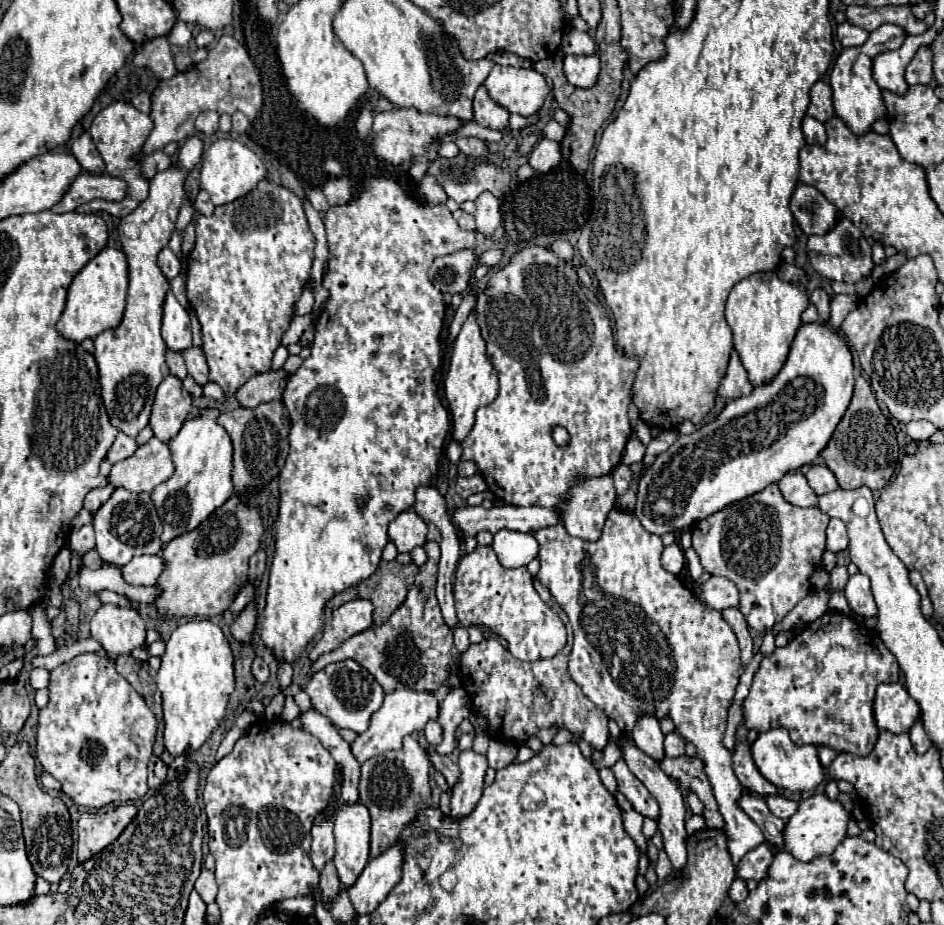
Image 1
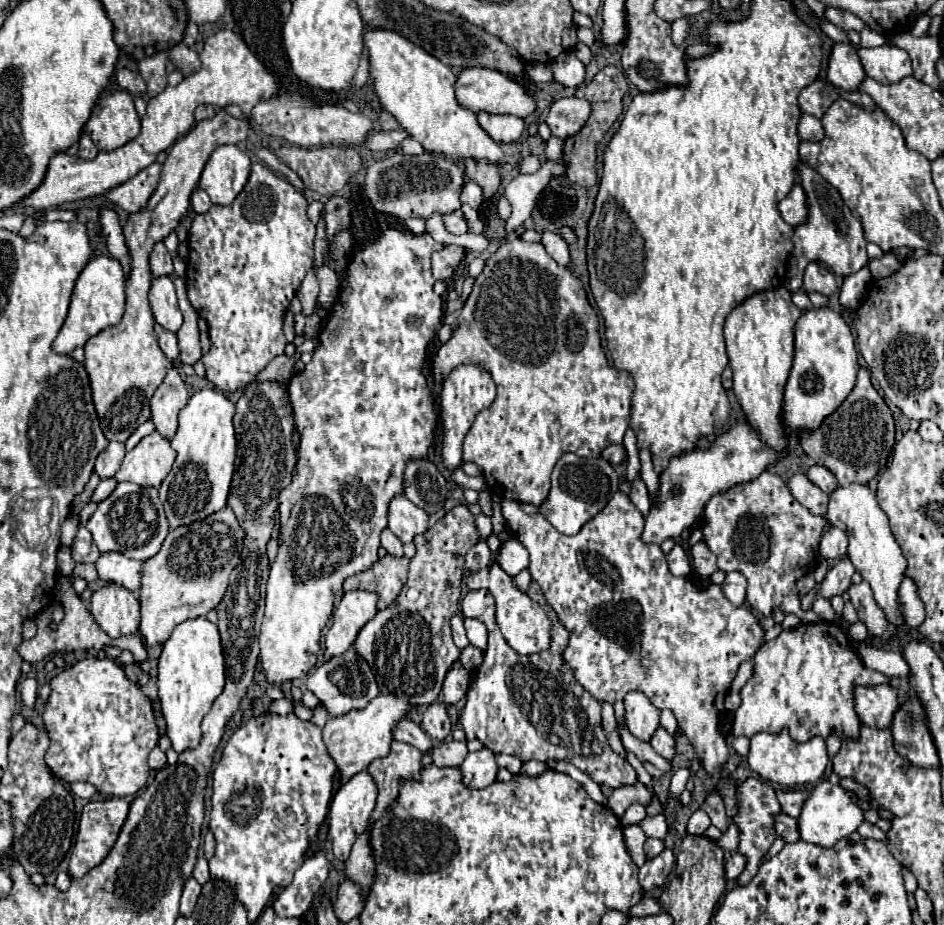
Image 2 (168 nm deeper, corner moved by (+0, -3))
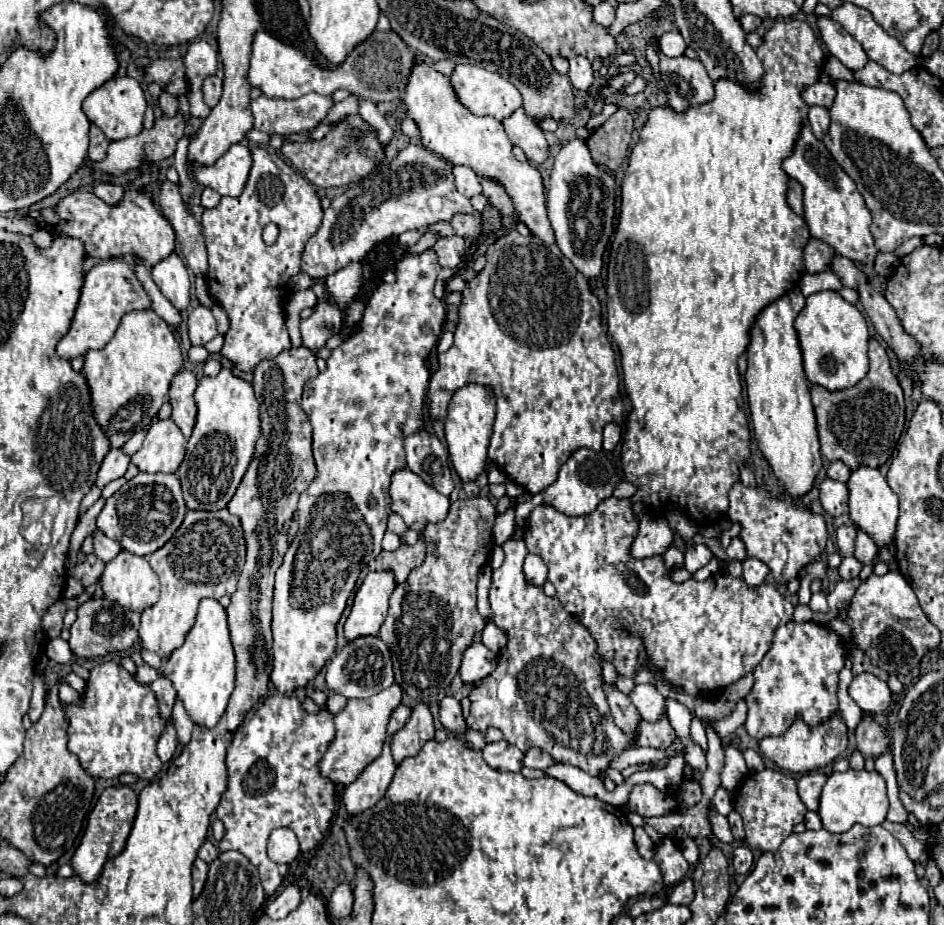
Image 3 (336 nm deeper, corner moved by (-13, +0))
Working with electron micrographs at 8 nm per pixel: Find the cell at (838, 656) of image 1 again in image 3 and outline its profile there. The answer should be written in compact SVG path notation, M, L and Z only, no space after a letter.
M789 622L779 626L769 652L753 672L755 684L745 698L749 708L745 730L749 736L763 740L765 736L783 734L795 718L803 718L809 726L819 726L819 722L837 714L839 672L845 668L845 658L847 650L841 636L825 624Z

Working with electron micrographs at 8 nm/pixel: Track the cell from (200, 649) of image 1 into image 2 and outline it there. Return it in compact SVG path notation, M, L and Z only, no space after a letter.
M196 617L180 623L162 647L156 685L172 747L178 753L190 747L198 747L202 739L200 723L210 711L214 699L224 689L224 655L220 647L218 627L206 617Z

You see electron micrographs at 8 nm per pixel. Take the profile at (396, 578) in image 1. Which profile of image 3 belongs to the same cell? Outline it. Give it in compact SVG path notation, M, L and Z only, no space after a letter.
M419 540L415 546L401 544L395 552L381 552L371 564L369 570L391 570L395 574L395 582L403 584L409 576L409 572L417 566L421 566L425 560L425 544Z

